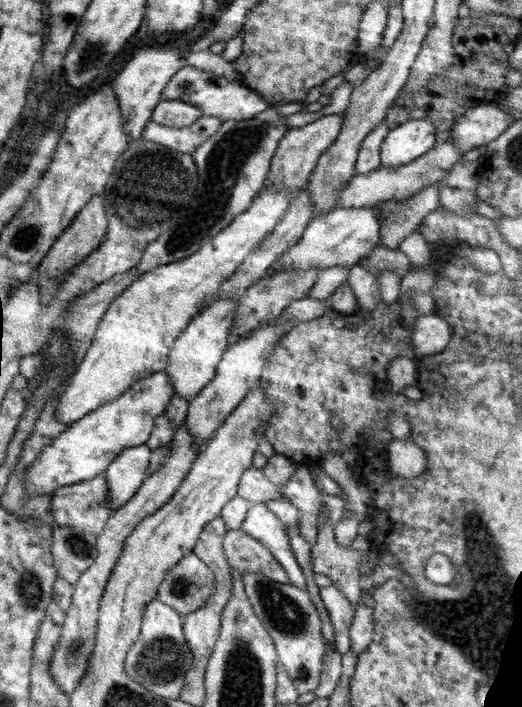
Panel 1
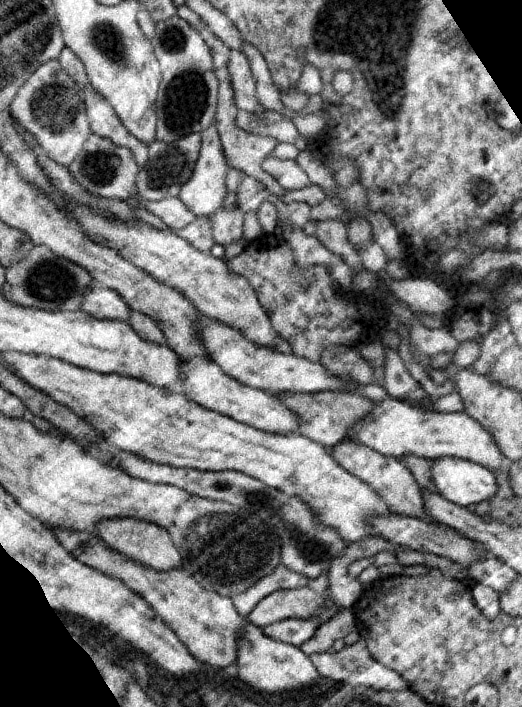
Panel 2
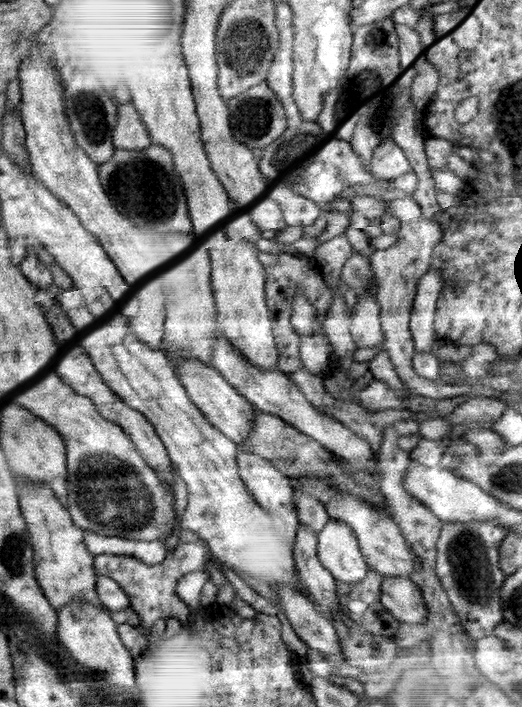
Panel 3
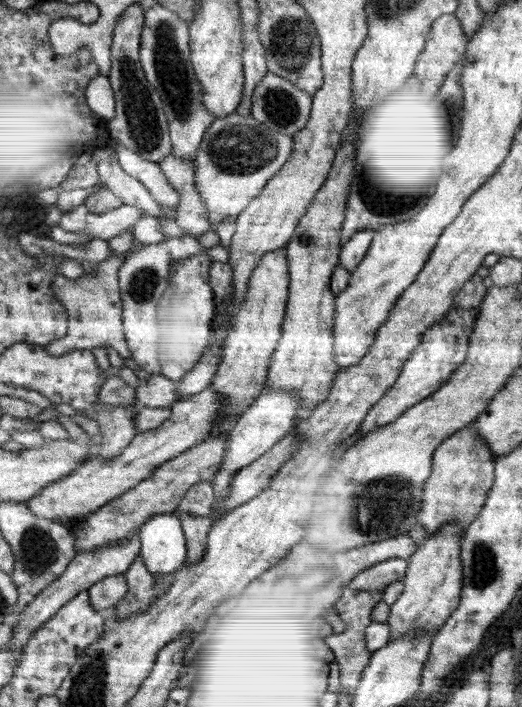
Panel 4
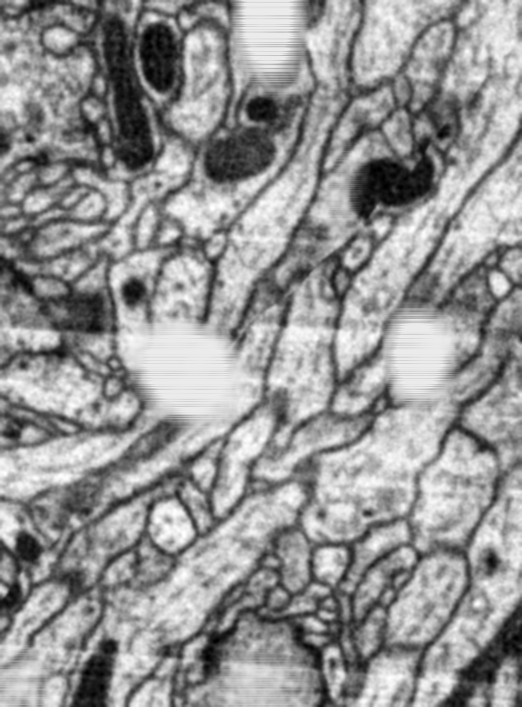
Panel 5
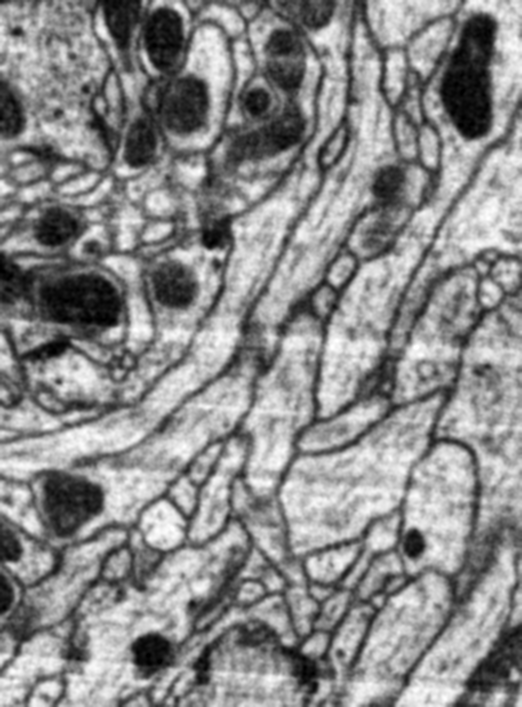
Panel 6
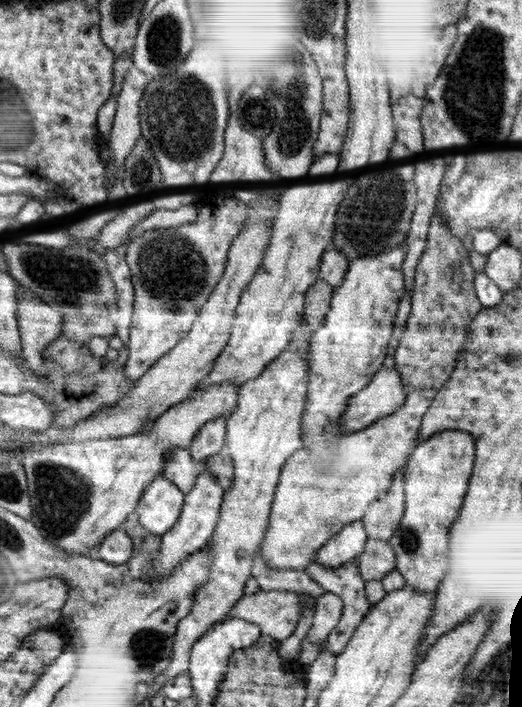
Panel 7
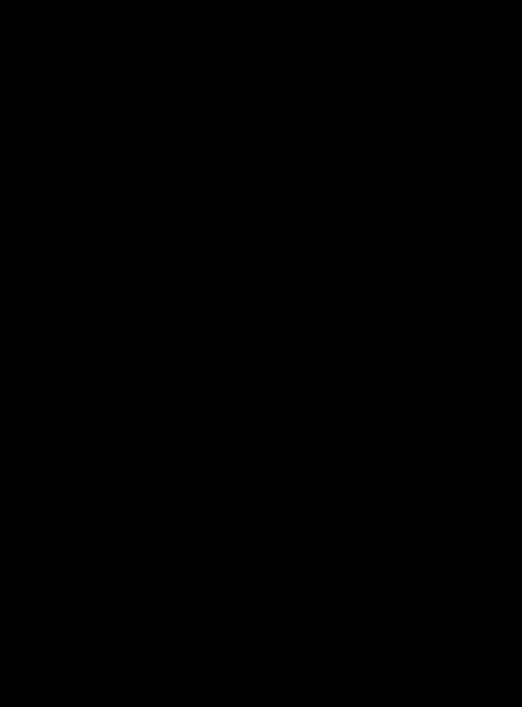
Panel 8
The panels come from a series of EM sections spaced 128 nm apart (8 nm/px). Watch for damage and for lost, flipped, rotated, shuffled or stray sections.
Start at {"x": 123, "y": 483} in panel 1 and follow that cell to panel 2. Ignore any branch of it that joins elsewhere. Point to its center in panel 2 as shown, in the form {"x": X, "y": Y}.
{"x": 100, "y": 303}

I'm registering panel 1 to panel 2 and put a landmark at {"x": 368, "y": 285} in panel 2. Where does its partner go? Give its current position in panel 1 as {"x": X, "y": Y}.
{"x": 387, "y": 375}

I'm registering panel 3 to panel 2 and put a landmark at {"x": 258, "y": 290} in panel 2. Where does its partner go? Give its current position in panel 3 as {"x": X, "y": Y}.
{"x": 272, "y": 290}

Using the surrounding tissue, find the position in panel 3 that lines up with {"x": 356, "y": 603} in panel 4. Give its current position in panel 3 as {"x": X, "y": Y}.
{"x": 148, "y": 598}

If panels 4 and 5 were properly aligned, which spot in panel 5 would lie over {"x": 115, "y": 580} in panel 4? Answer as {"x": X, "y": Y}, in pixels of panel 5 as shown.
{"x": 123, "y": 571}

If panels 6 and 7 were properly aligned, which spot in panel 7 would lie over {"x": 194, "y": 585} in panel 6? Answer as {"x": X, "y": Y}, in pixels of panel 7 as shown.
{"x": 193, "y": 579}

